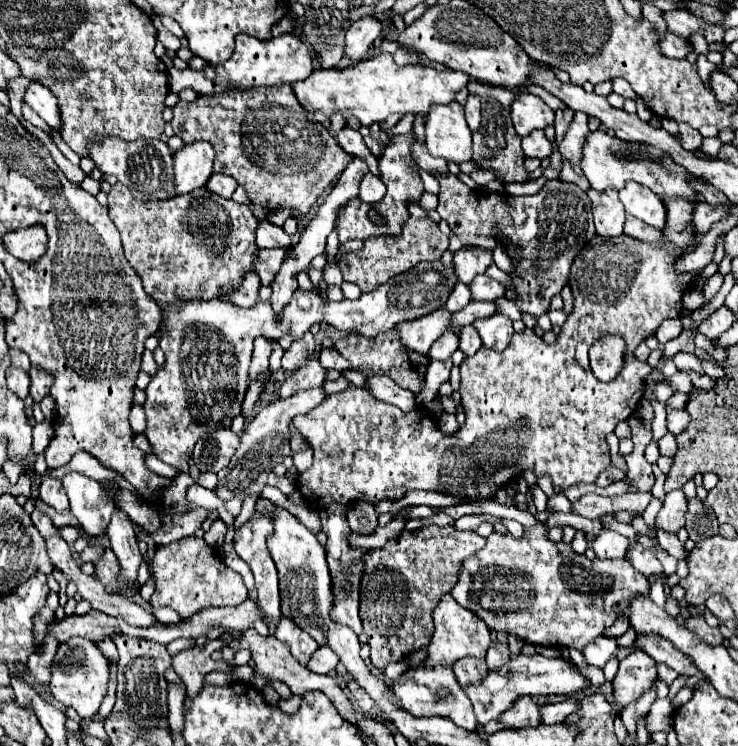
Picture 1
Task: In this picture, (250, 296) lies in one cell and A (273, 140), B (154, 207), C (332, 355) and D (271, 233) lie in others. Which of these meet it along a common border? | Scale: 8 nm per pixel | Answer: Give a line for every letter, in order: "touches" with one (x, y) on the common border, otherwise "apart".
A: apart
B: touches (230, 285)
C: apart
D: apart

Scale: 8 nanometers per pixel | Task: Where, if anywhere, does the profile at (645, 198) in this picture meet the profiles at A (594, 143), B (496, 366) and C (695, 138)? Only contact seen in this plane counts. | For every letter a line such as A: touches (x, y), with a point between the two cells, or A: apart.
A: touches (643, 186)
B: touches (665, 213)
C: apart

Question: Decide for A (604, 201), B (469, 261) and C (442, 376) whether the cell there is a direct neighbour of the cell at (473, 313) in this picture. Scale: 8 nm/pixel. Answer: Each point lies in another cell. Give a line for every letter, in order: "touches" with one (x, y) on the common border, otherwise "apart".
A: apart
B: apart
C: apart

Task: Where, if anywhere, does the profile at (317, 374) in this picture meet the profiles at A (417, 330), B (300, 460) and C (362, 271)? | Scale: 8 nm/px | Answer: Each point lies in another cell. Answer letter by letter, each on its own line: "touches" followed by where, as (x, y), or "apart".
A: apart
B: apart
C: apart

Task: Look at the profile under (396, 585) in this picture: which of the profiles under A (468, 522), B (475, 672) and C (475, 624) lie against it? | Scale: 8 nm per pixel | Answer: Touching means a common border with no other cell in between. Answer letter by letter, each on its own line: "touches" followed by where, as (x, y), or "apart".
A: touches (461, 529)
B: apart
C: touches (432, 618)

